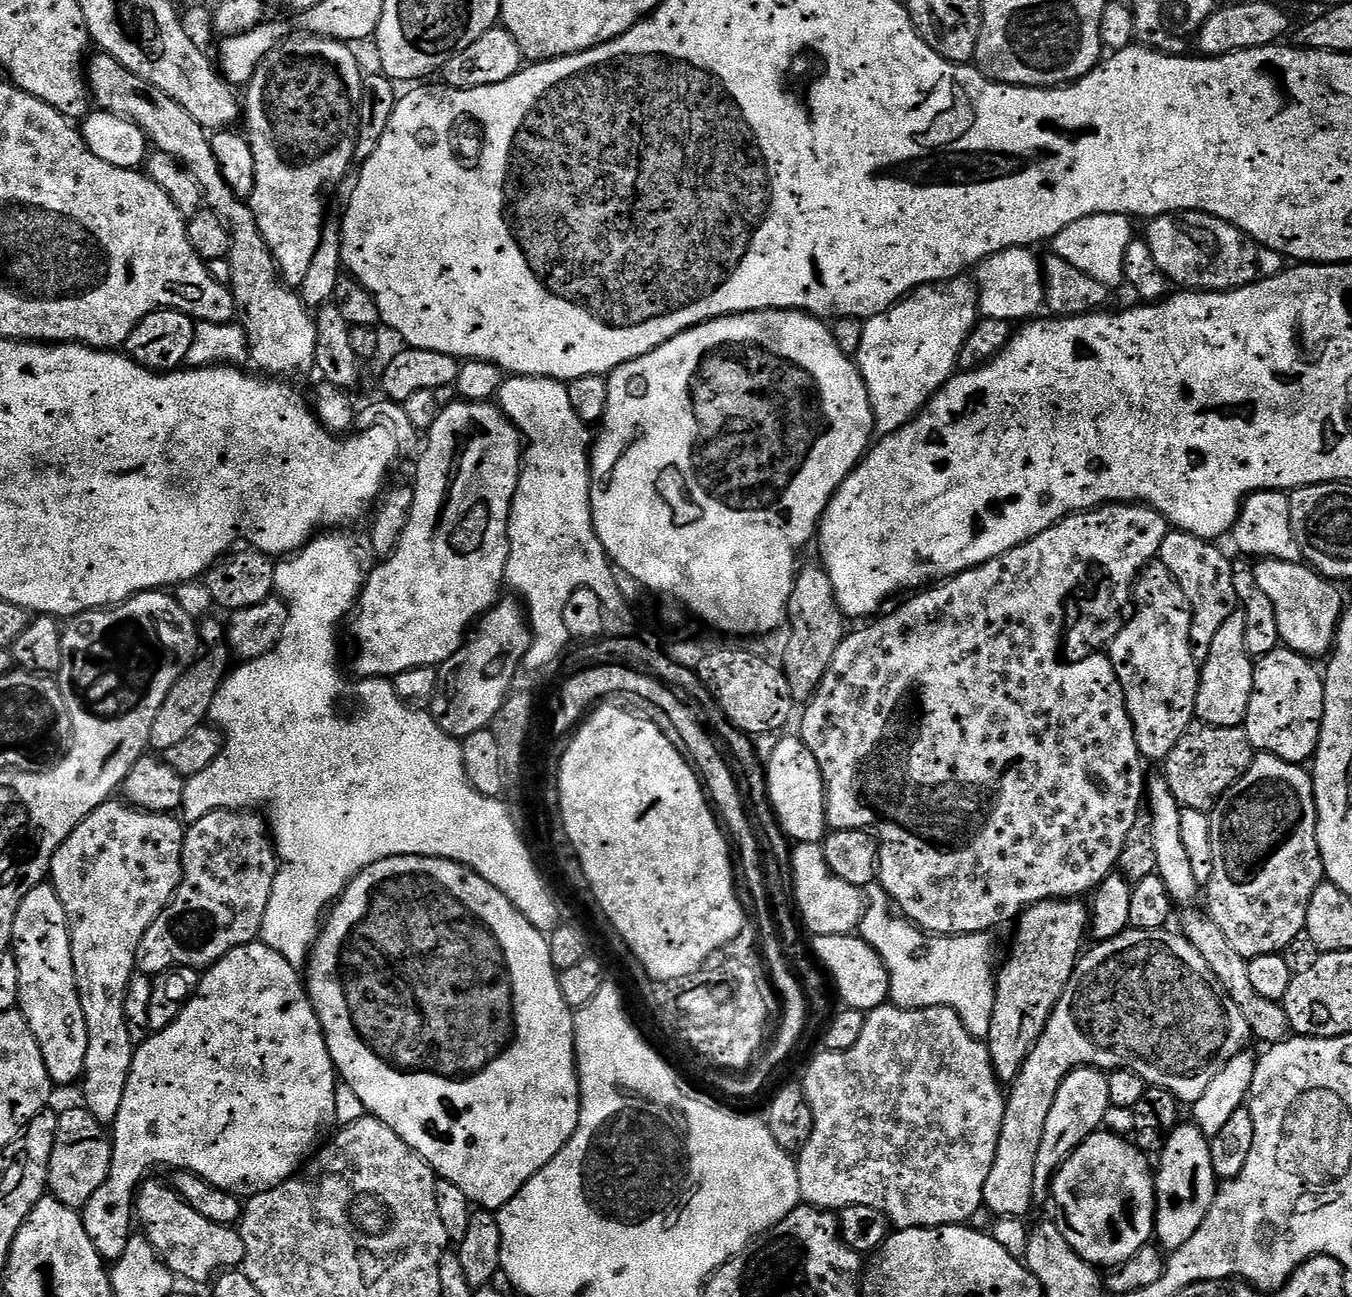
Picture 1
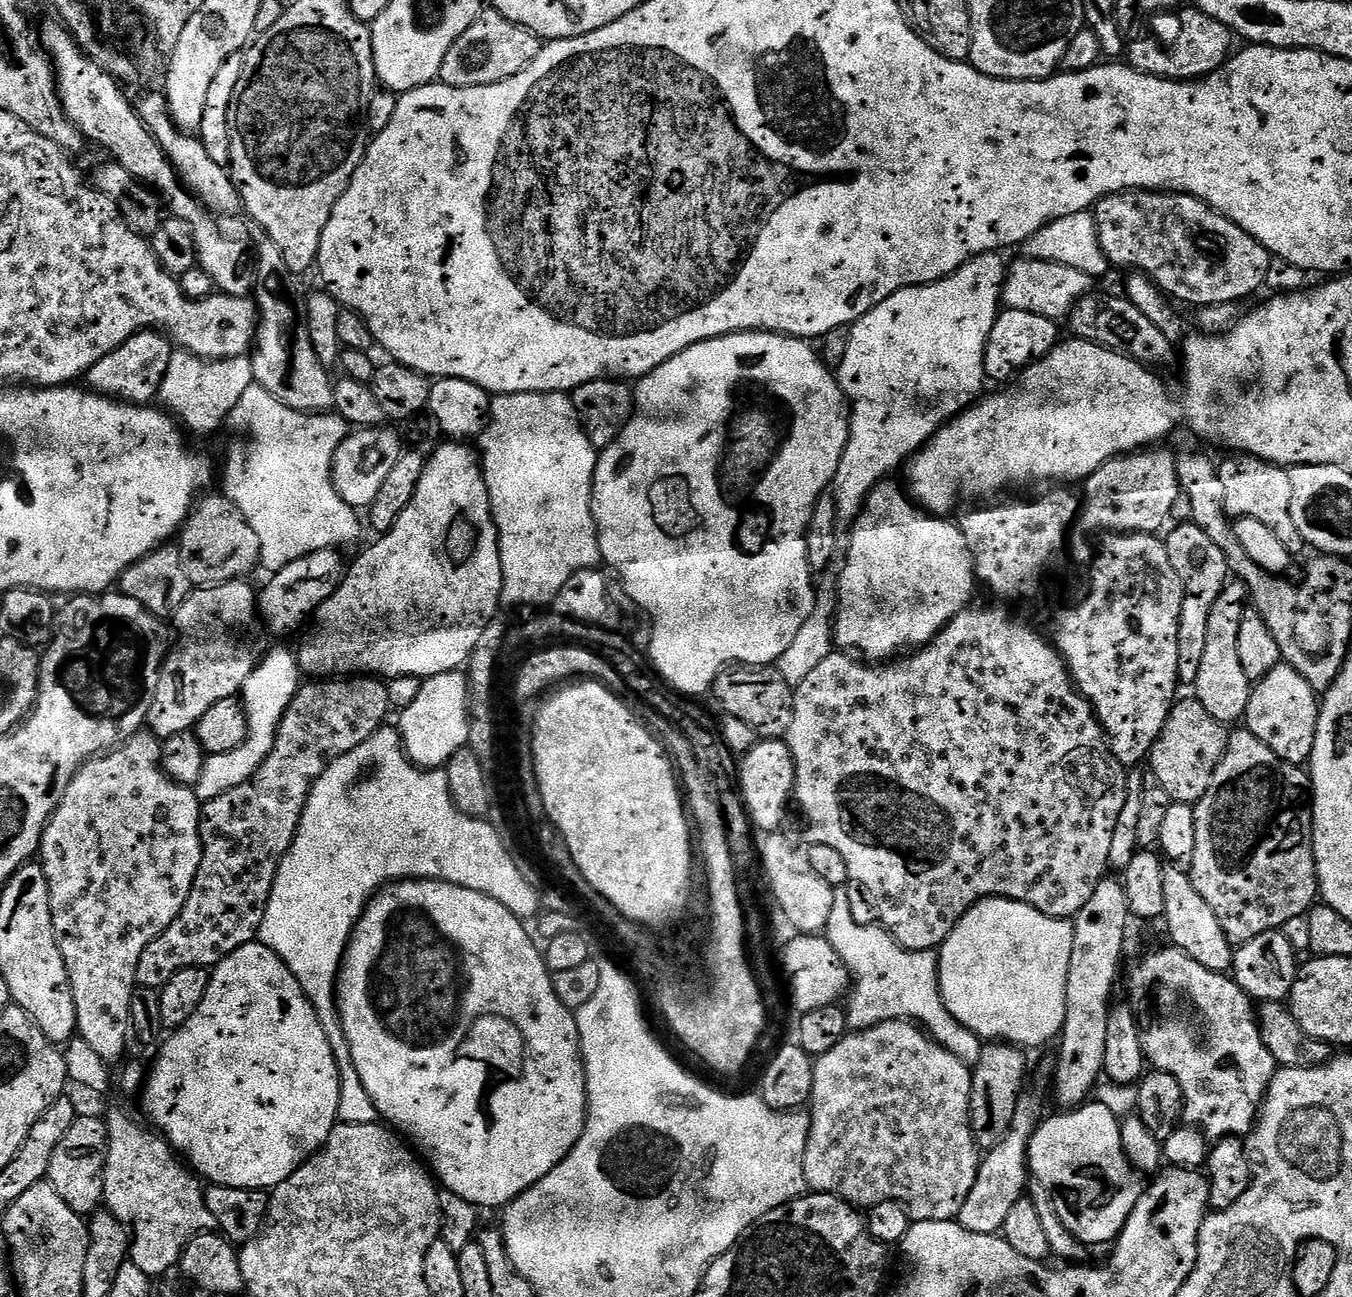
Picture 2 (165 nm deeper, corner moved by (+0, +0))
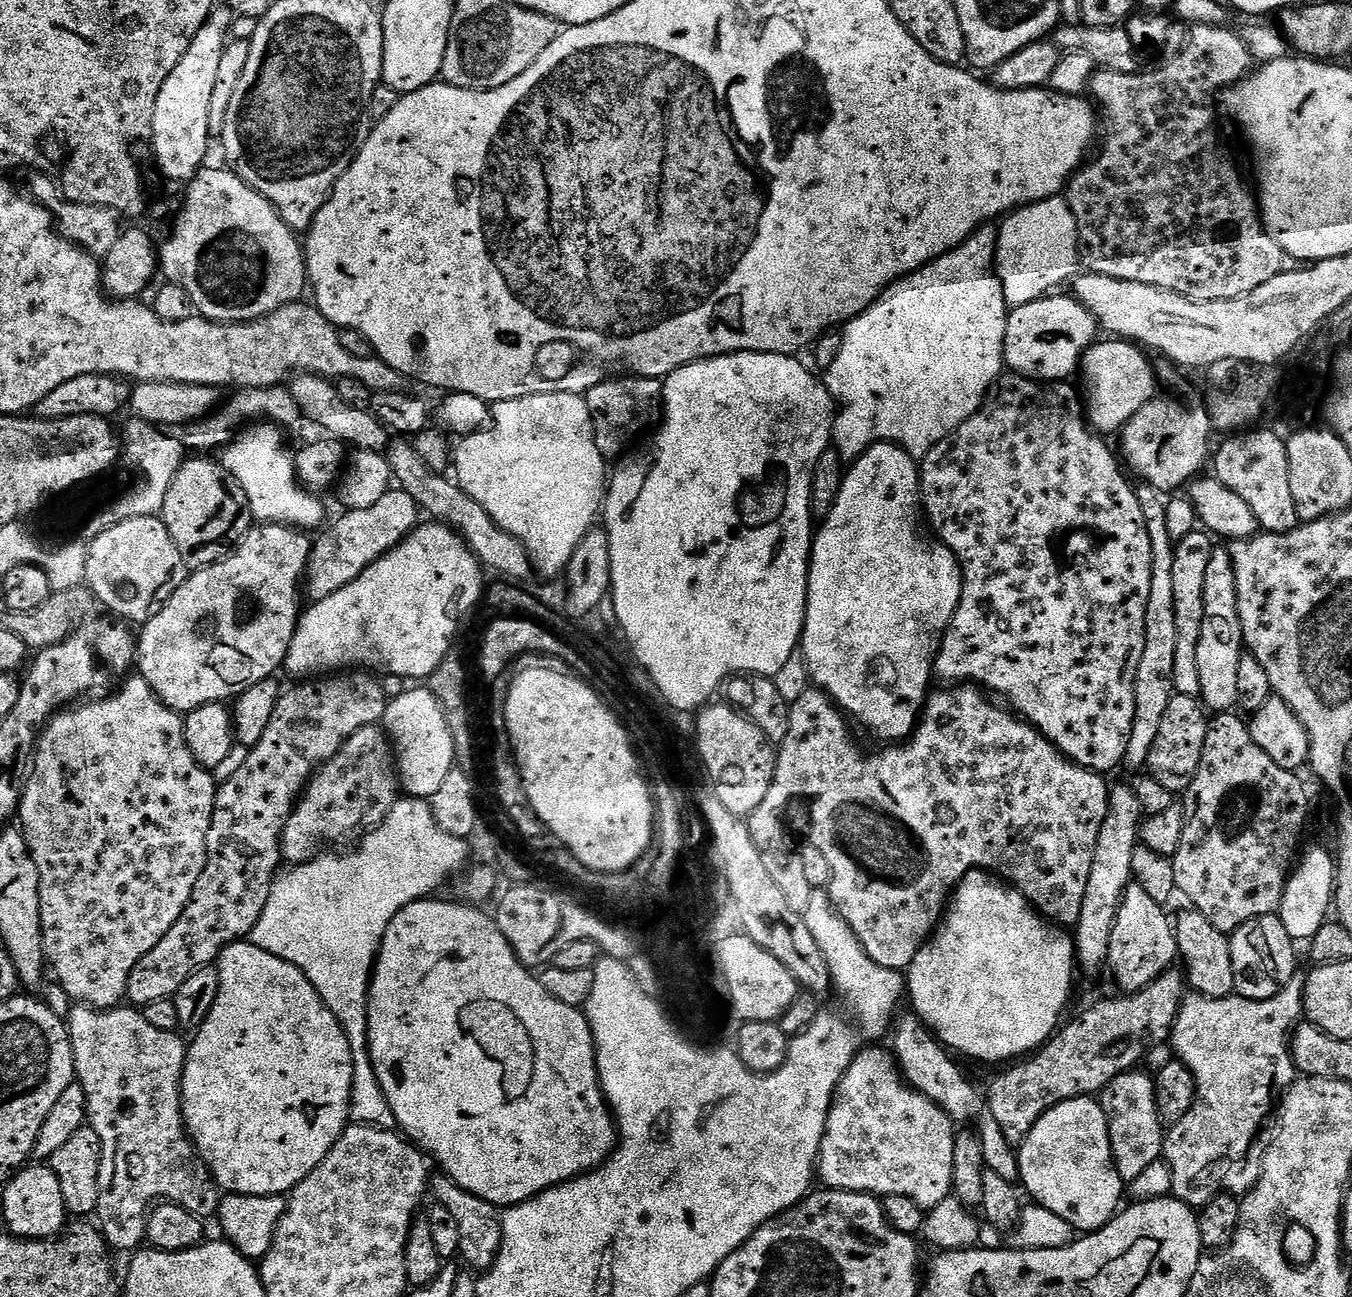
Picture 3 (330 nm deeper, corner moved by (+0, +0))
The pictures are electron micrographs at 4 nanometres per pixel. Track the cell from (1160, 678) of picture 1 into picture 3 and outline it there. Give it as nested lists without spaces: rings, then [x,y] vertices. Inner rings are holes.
[[[1015,374],[1001,375],[989,389],[983,406],[919,461],[923,515],[927,523],[928,520],[932,523],[935,539],[943,542],[960,560],[964,579],[960,605],[940,639],[940,649],[936,651],[934,676],[948,686],[964,686],[971,682],[993,697],[1001,696],[996,698],[1015,715],[1034,725],[1063,756],[1091,772],[1108,774],[1111,768],[1119,769],[1123,765],[1127,740],[1134,726],[1135,675],[1146,646],[1146,610],[1150,602],[1152,574],[1151,540],[1136,488],[1128,485],[1129,477],[1122,471],[1117,453],[1108,449],[1104,441],[1107,439],[1097,434],[1088,423],[1081,393],[1076,393],[1070,385],[1068,382],[1025,380]]]

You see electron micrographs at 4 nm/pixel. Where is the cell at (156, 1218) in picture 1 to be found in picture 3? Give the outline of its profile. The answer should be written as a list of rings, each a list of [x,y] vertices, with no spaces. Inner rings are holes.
[[[95,1006],[83,1007],[74,1009],[69,1016],[66,1016],[68,1036],[72,1039],[72,1053],[74,1054],[74,1062],[76,1063],[76,1080],[82,1086],[82,1090],[86,1090],[86,1102],[88,1103],[87,1123],[101,1138],[113,1136],[116,1139],[116,1153],[113,1156],[111,1153],[110,1156],[110,1164],[112,1160],[112,1189],[109,1192],[108,1189],[101,1191],[100,1201],[96,1207],[95,1215],[97,1217],[100,1216],[98,1227],[103,1232],[105,1240],[108,1241],[109,1249],[115,1250],[117,1253],[119,1253],[118,1251],[129,1251],[128,1253],[131,1253],[145,1243],[146,1237],[144,1231],[146,1230],[148,1214],[157,1202],[177,1204],[186,1210],[190,1210],[190,1214],[201,1218],[209,1218],[208,1216],[215,1217],[220,1210],[222,1189],[217,1184],[215,1178],[212,1177],[212,1172],[209,1170],[207,1164],[204,1163],[204,1159],[200,1157],[200,1153],[197,1152],[196,1145],[192,1143],[192,1137],[188,1134],[188,1129],[184,1127],[184,1108],[180,1104],[180,1083],[184,1077],[185,1041],[180,1041],[178,1038],[179,1035],[176,1032],[158,1030],[157,1027],[150,1026],[150,1022],[146,1022],[143,1011],[137,1010],[135,1007],[127,1006],[128,1008],[124,1008],[125,1006],[117,1006],[103,1010]]]

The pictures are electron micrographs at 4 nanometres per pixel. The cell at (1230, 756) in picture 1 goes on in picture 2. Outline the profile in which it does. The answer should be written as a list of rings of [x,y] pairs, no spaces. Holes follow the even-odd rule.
[[[1195,698],[1177,699],[1172,705],[1166,726],[1160,737],[1154,742],[1150,757],[1150,770],[1162,782],[1166,794],[1177,804],[1195,806],[1202,794],[1210,790],[1210,782],[1214,778],[1214,770],[1224,757],[1228,745],[1229,729],[1206,714],[1206,706]]]

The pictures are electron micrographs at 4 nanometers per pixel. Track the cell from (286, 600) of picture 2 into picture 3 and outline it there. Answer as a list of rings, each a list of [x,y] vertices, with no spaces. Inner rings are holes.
[[[389,490],[374,506],[345,511],[342,515],[332,525],[329,523],[319,533],[320,537],[315,537],[312,553],[308,556],[306,592],[312,595],[313,601],[324,600],[330,594],[342,590],[342,586],[354,582],[354,578],[358,578],[358,574],[362,574],[369,564],[405,540],[418,526],[422,512],[409,494],[401,490]]]

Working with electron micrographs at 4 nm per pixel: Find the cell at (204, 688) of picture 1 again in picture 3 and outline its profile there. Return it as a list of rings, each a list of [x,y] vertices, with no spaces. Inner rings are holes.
[[[257,523],[248,529],[246,535],[241,536],[238,543],[229,551],[228,555],[215,564],[209,564],[206,568],[193,571],[185,580],[182,587],[176,589],[167,600],[163,601],[162,607],[153,620],[143,625],[141,634],[138,636],[138,672],[161,702],[167,708],[173,708],[175,712],[187,714],[193,712],[203,704],[218,704],[231,701],[233,698],[246,691],[250,686],[267,680],[281,671],[286,654],[290,650],[290,642],[296,633],[296,621],[302,615],[300,608],[300,592],[302,596],[302,581],[306,576],[308,567],[308,556],[312,553],[313,541],[308,540],[309,533],[298,528],[289,528],[286,524],[265,524]]]

